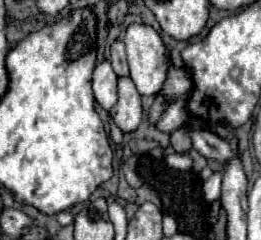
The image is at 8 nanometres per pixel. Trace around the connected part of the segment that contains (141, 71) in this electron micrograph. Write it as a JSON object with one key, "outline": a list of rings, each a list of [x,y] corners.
{"outline":[[[131,24],[123,42],[127,48],[131,80],[135,82],[139,94],[159,94],[169,72],[169,64],[165,60],[167,48],[161,36],[151,26]]]}

